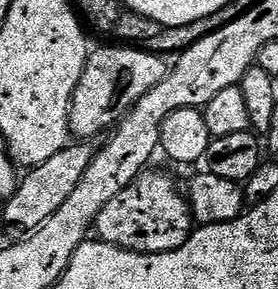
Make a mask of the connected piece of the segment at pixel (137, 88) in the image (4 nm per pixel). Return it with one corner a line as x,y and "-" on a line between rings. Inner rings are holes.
112,47
116,49
100,49
89,52
88,62
82,71
80,84
82,91
77,92
75,104
70,109
70,133
76,139
96,139
100,132
111,130
123,118
124,114
137,105
151,89
162,83
166,72
165,58
150,53
140,47

